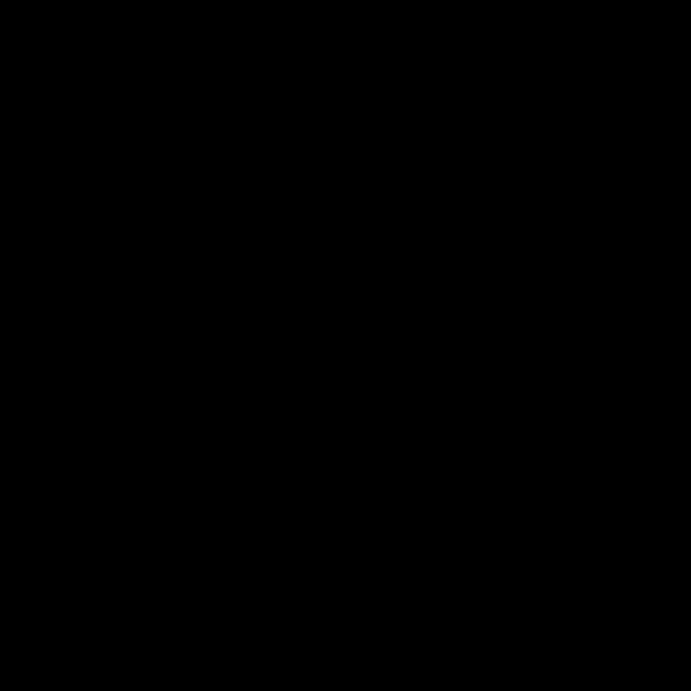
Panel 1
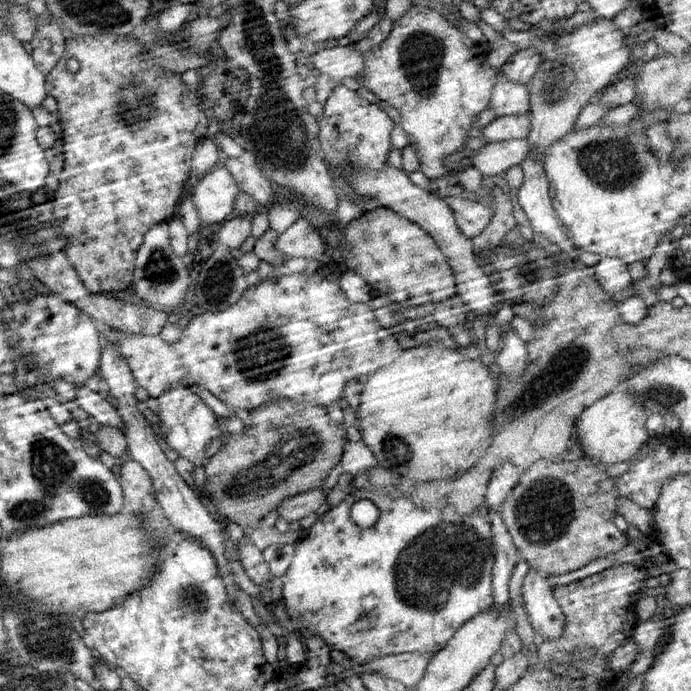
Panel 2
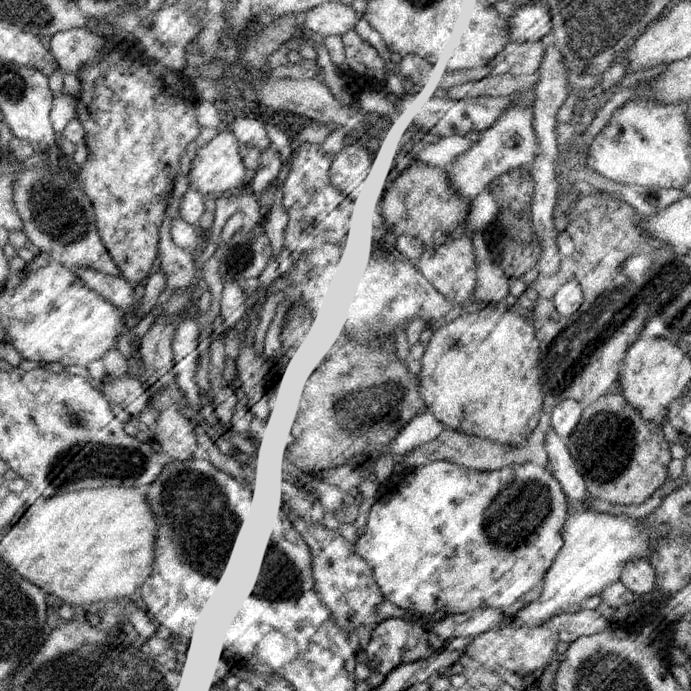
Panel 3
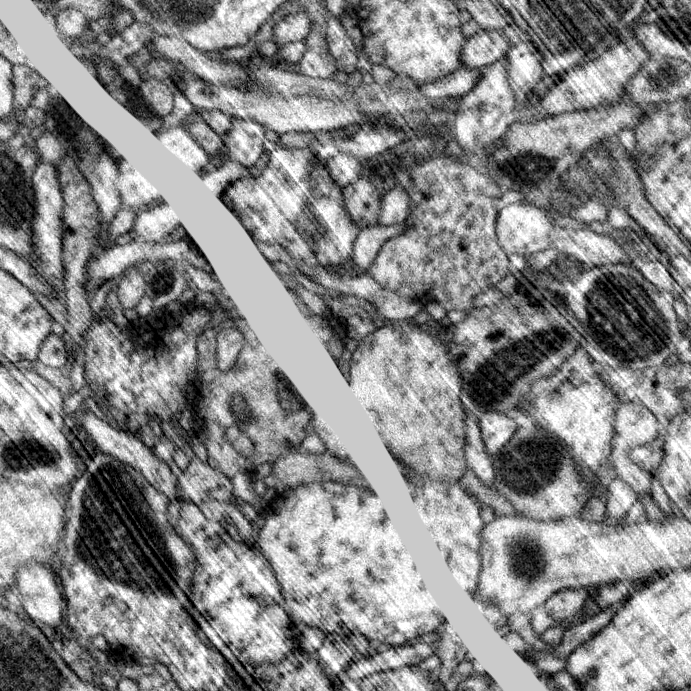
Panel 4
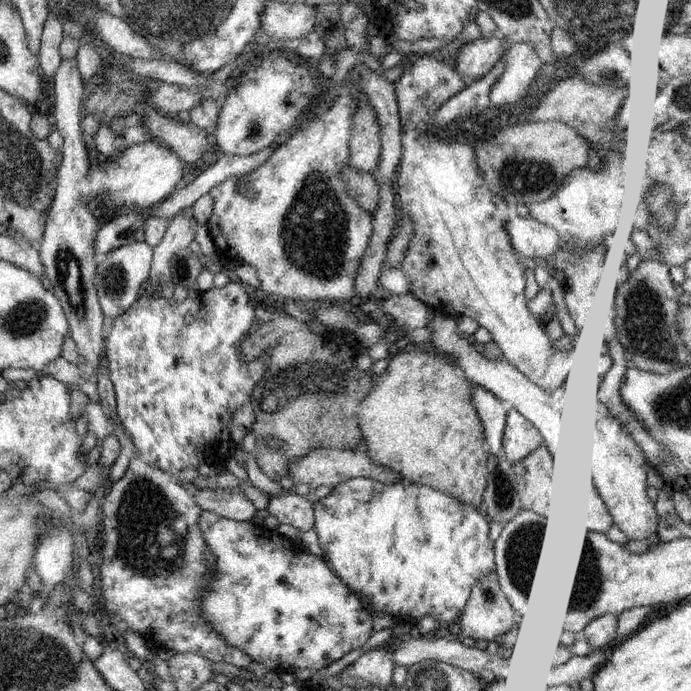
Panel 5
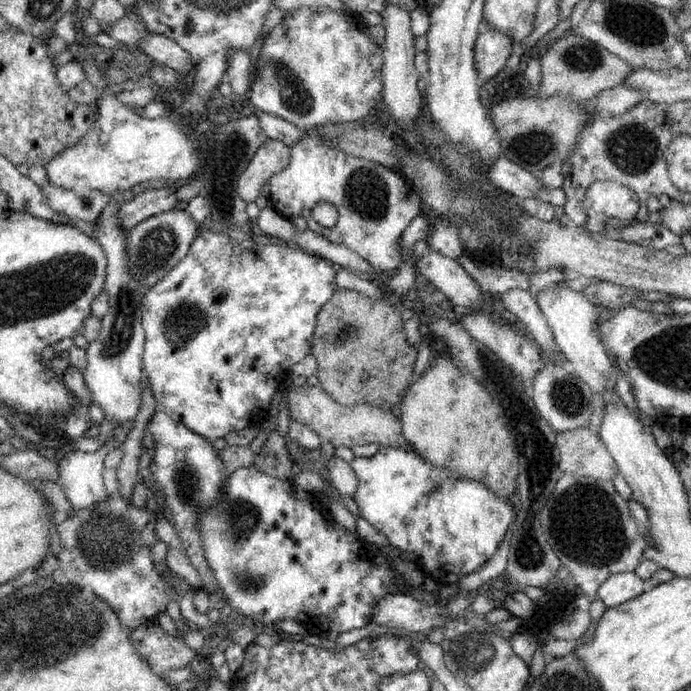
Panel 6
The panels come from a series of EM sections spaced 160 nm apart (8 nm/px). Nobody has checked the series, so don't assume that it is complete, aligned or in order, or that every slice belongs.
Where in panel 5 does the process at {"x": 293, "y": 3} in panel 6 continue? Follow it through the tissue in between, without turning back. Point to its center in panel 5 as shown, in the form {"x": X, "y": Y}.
{"x": 292, "y": 20}

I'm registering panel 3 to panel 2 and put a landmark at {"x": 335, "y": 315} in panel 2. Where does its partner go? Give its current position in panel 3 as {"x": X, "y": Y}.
{"x": 389, "y": 275}

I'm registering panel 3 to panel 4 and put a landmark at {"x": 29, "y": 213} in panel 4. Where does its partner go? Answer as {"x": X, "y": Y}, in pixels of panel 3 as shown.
{"x": 79, "y": 213}

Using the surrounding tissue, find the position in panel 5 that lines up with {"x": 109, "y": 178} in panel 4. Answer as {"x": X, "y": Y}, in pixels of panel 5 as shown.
{"x": 137, "y": 175}

